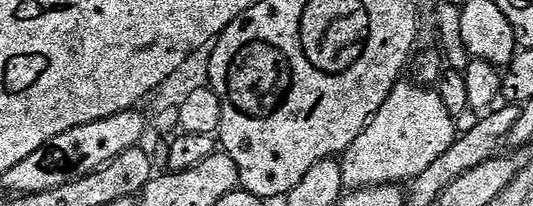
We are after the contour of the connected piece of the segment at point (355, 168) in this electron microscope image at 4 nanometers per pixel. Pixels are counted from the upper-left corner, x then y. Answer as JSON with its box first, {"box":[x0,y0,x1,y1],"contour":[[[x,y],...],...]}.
{"box":[339,84,458,189],"contour":[[[397,84],[382,110],[374,114],[366,130],[362,130],[362,134],[358,134],[354,143],[339,157],[345,189],[373,188],[379,184],[400,186],[411,182],[426,170],[426,166],[442,158],[454,143],[458,135],[456,121],[447,112],[439,91],[417,84]]]}

